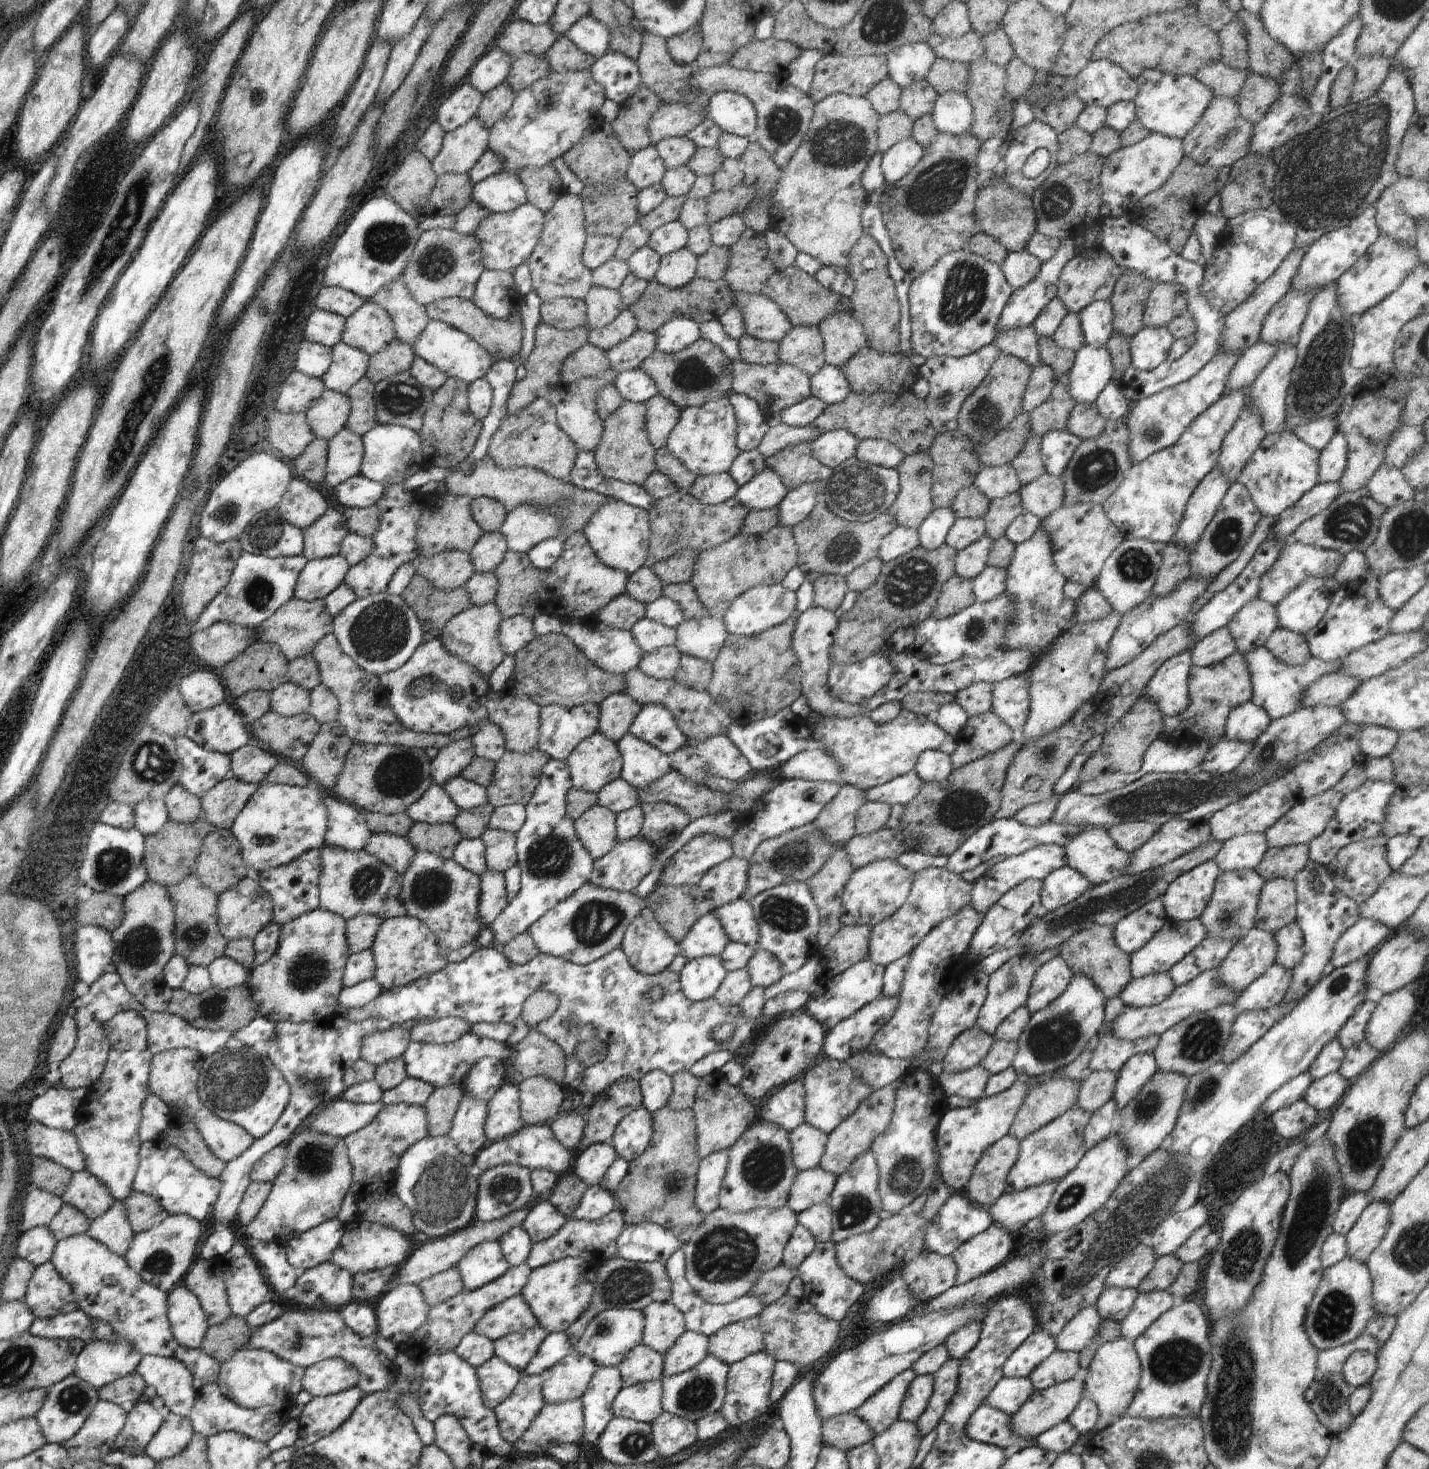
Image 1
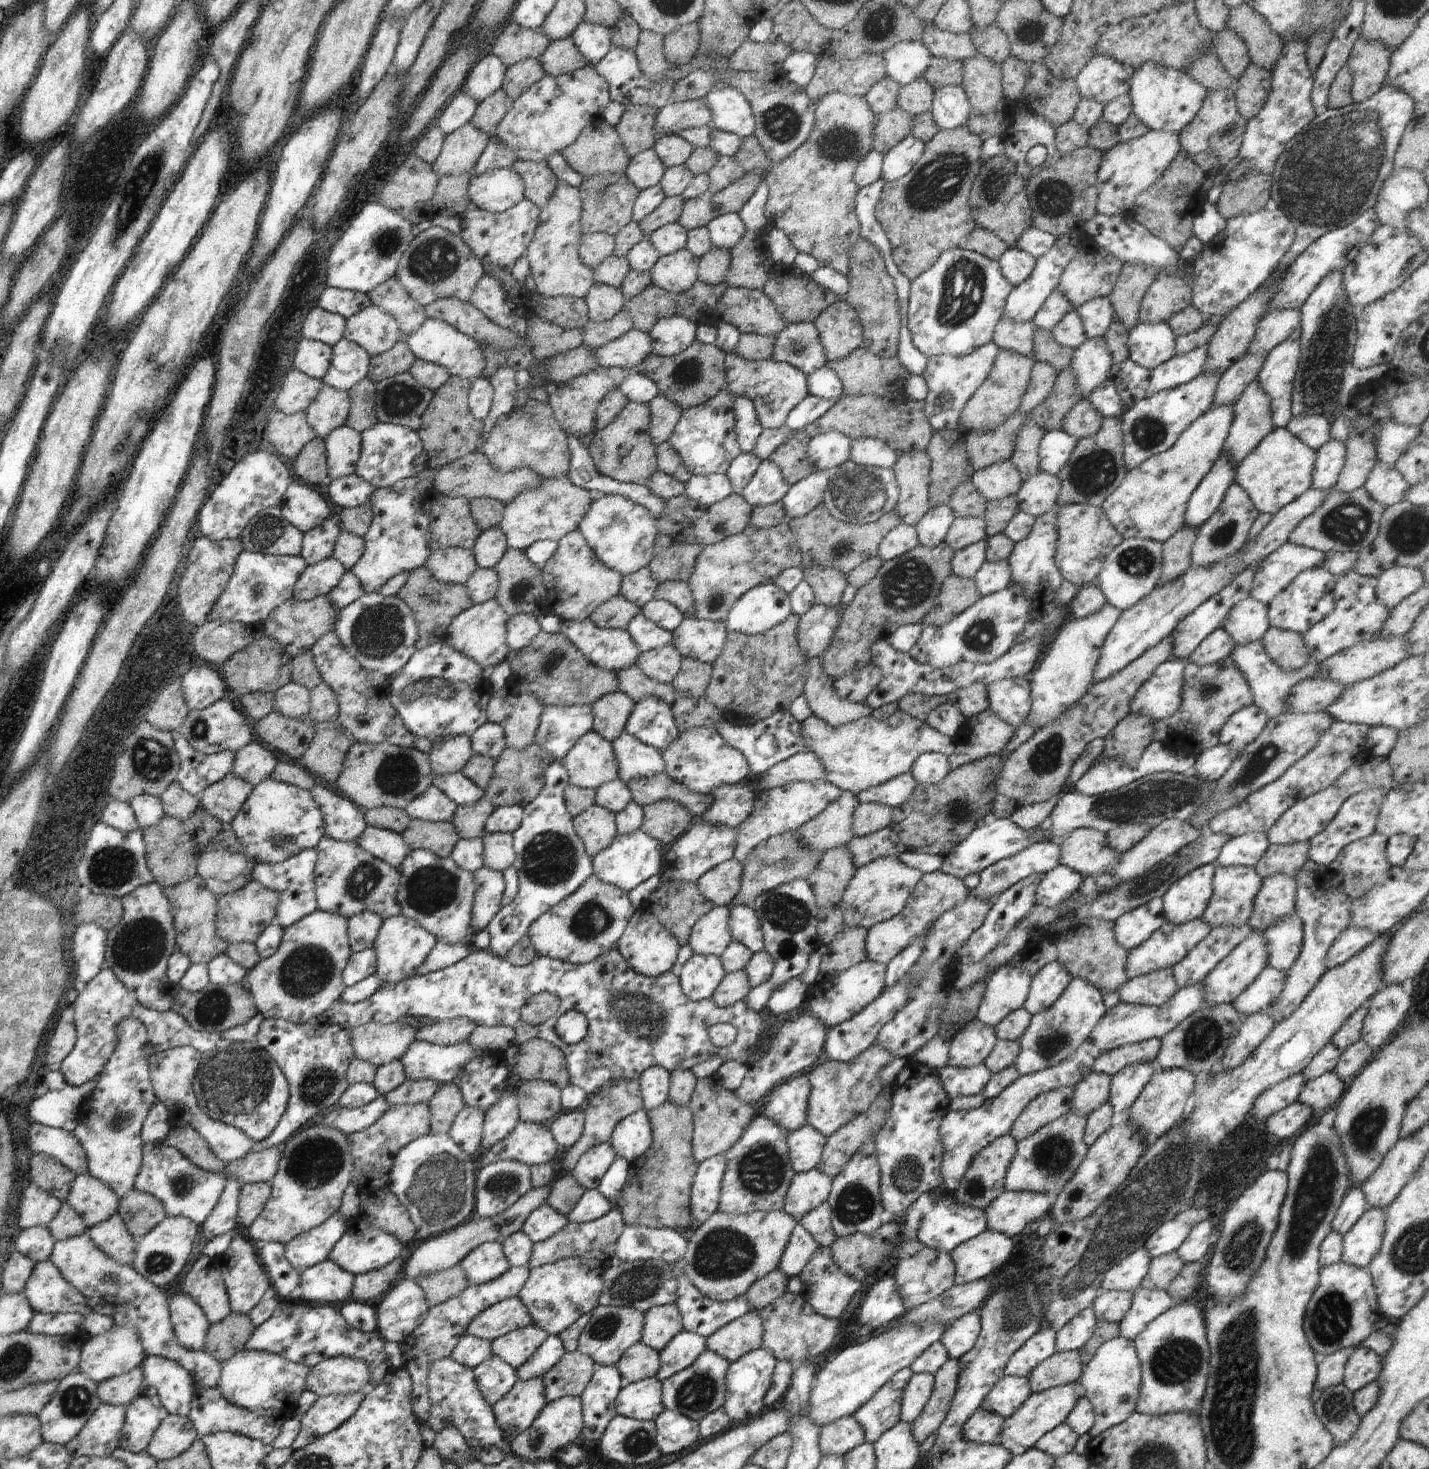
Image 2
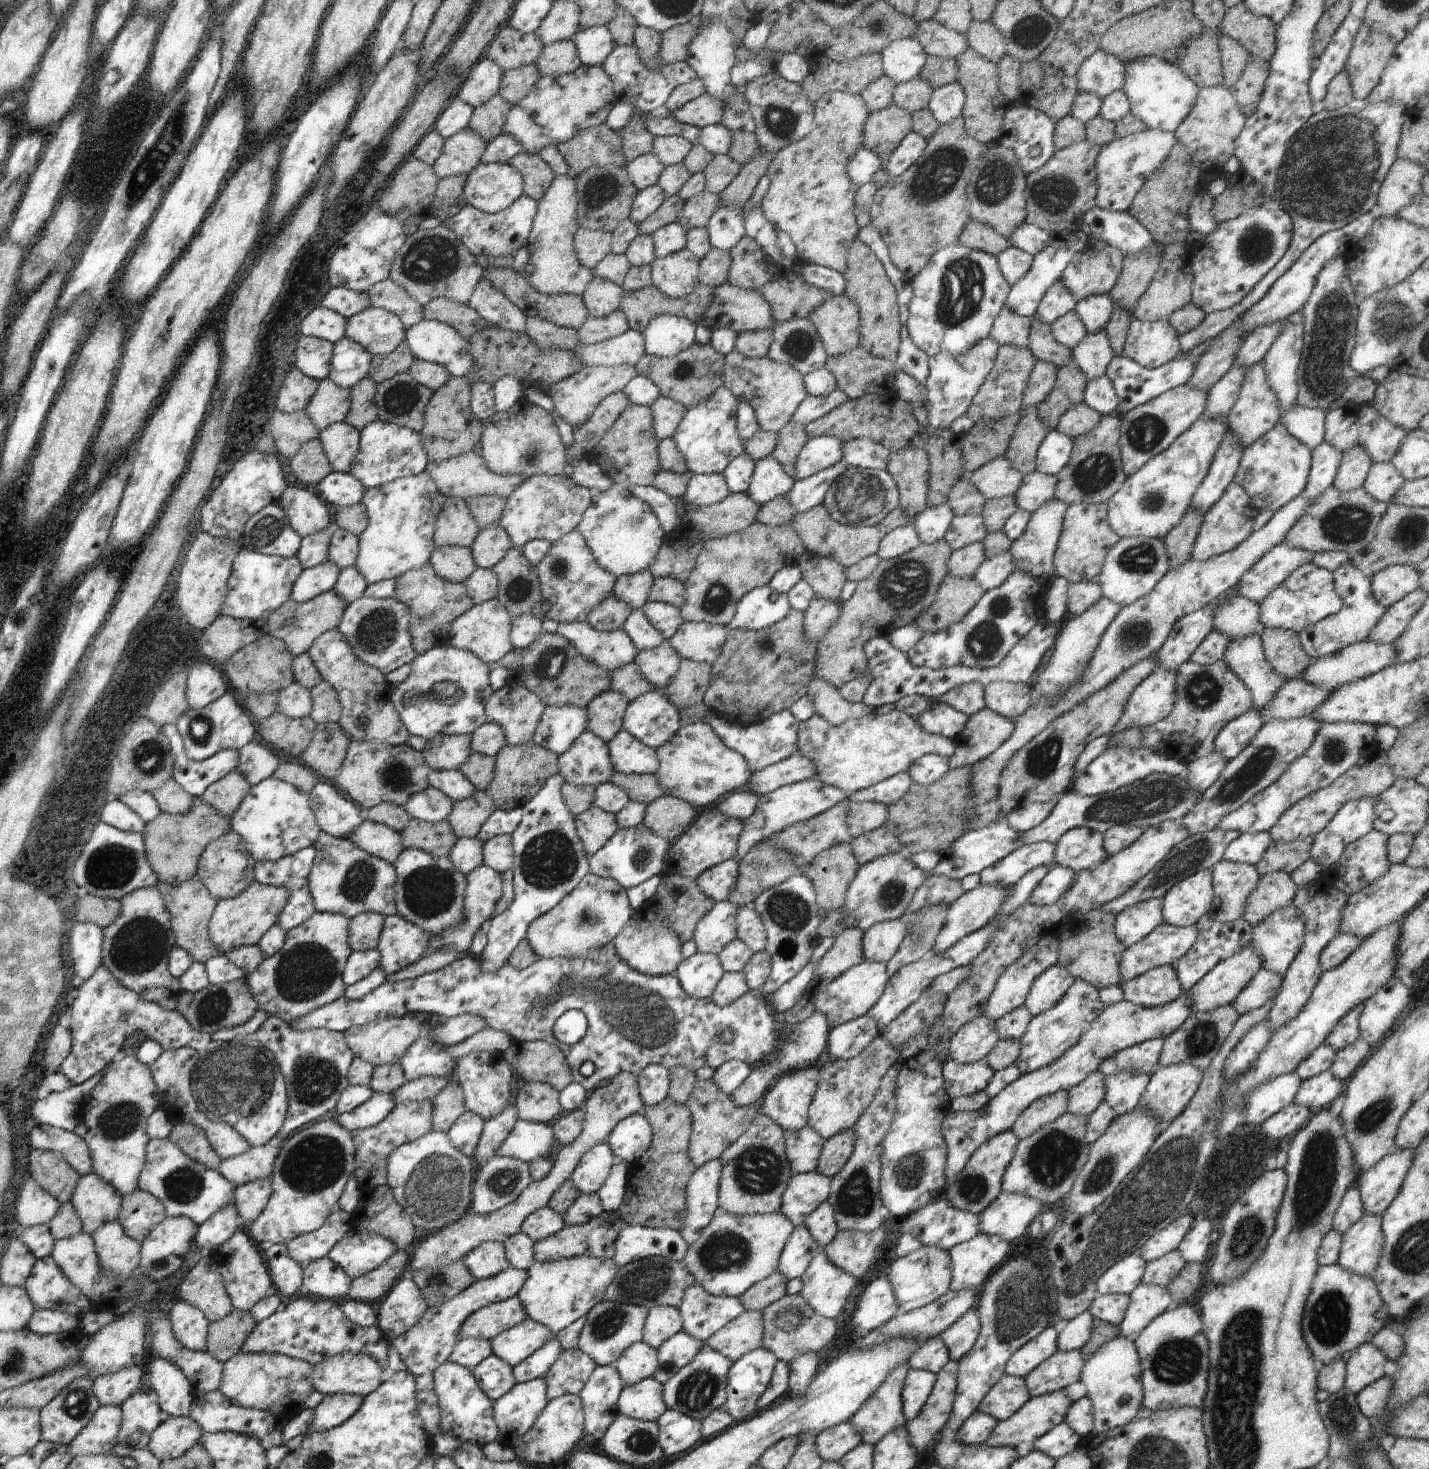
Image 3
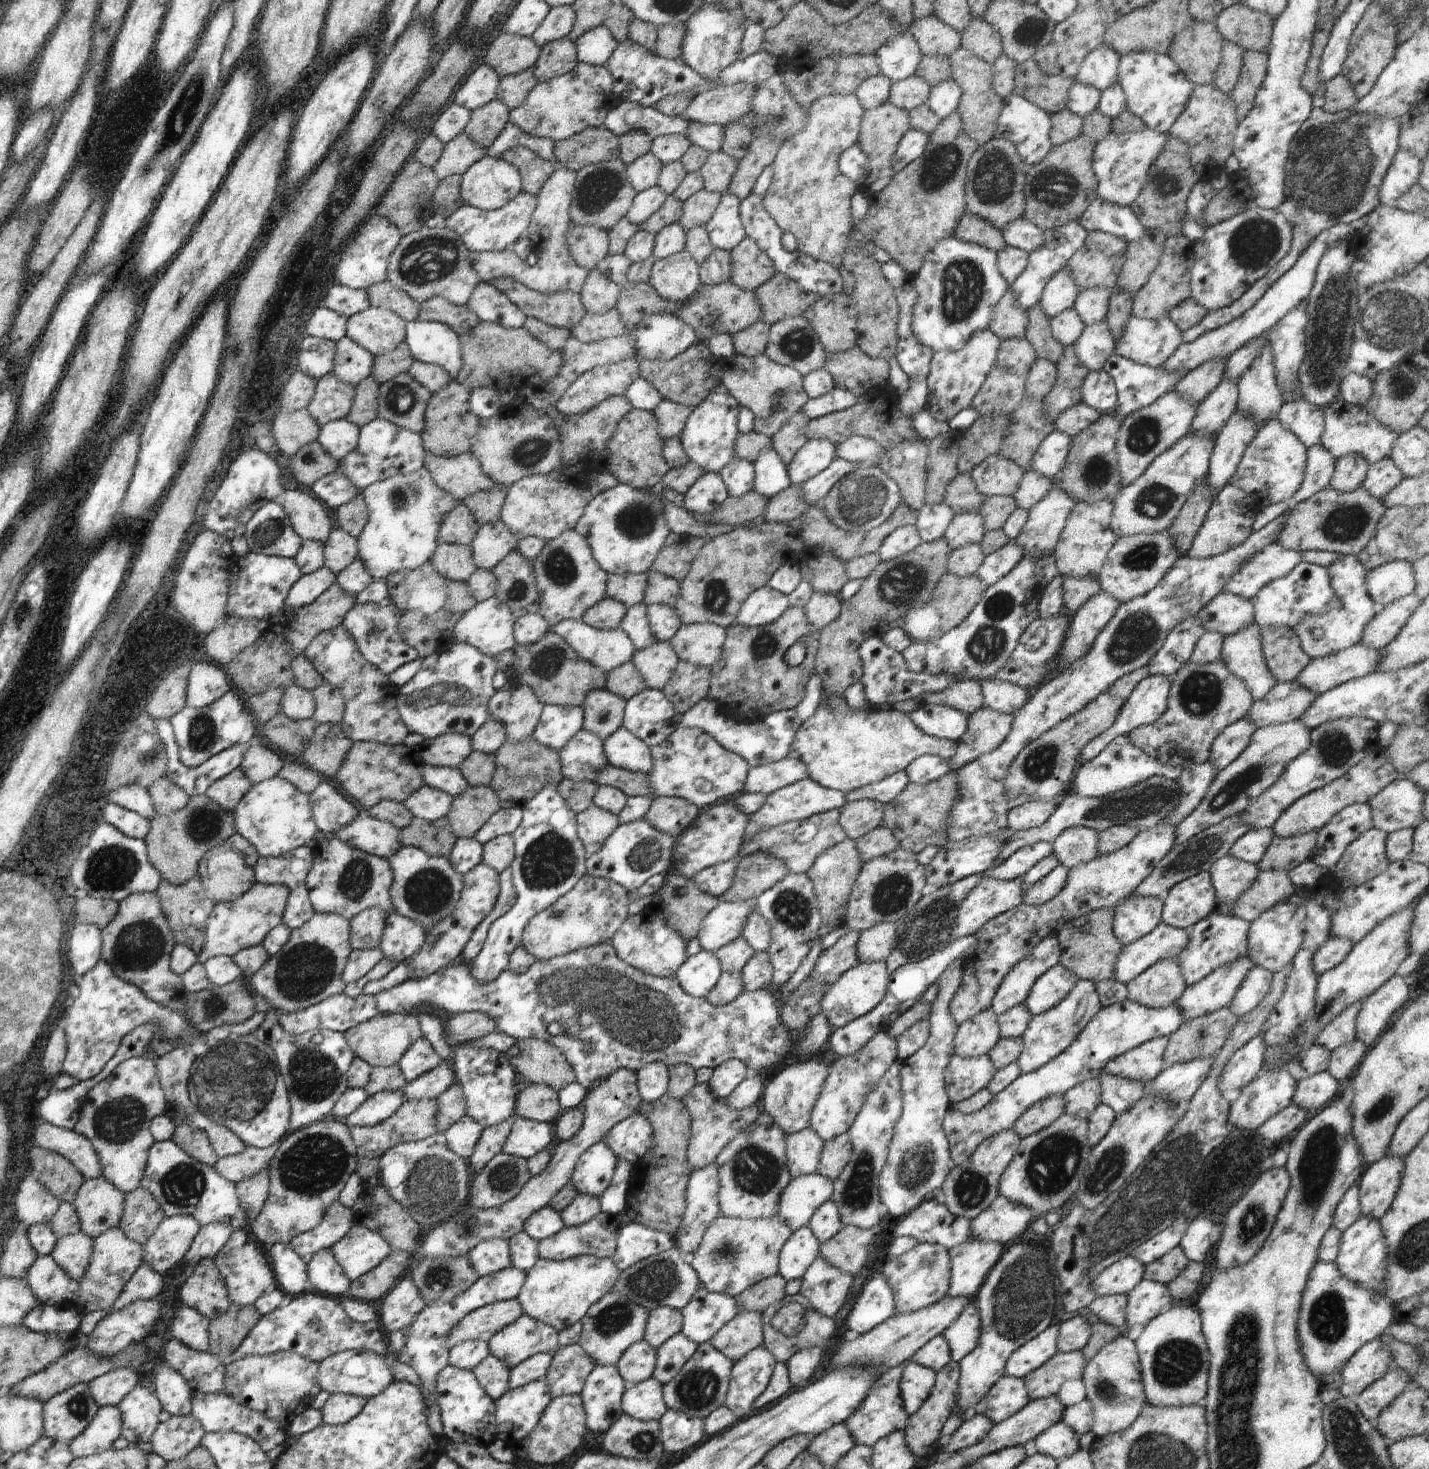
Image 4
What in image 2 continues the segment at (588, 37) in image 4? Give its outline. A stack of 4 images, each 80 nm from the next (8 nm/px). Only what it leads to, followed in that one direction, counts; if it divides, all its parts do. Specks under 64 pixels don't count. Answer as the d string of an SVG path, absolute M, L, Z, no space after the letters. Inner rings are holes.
M582 21L571 37L580 54L590 65L600 62L612 49L610 28L601 24Z

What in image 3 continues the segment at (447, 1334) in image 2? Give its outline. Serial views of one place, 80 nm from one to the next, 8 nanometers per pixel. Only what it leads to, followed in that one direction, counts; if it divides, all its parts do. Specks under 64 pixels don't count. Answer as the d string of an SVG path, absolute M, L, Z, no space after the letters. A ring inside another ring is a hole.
M510 1266L496 1276L475 1280L468 1288L465 1288L451 1299L448 1298L443 1302L428 1306L421 1319L409 1331L390 1341L390 1345L394 1346L401 1359L406 1363L407 1371L414 1377L417 1388L415 1393L418 1414L422 1417L425 1428L431 1435L439 1432L439 1419L441 1416L437 1394L434 1390L433 1374L441 1364L449 1360L455 1344L460 1340L459 1330L462 1323L474 1311L480 1310L489 1304L517 1296L527 1278L526 1269L517 1269Z

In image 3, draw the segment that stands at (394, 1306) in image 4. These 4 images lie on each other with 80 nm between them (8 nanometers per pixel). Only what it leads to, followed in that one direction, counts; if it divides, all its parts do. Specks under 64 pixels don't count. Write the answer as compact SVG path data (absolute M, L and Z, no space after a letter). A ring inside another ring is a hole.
M410 1273L403 1275L380 1304L378 1328L392 1341L414 1326L428 1307L422 1289L416 1286Z

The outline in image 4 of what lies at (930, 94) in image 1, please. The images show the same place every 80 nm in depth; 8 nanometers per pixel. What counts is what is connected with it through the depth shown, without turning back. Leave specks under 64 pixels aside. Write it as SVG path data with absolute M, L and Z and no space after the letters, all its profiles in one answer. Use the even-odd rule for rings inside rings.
M918 75L893 82L889 90L889 102L896 108L911 111L927 102L931 86Z

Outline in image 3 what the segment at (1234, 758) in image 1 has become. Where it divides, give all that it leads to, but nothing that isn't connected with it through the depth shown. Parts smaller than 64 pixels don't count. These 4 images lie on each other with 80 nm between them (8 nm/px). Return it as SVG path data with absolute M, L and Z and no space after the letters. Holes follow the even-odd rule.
M1213 751L1208 756L1187 763L1187 783L1191 789L1201 795L1211 784L1216 782L1220 773L1226 768L1228 760L1221 753Z

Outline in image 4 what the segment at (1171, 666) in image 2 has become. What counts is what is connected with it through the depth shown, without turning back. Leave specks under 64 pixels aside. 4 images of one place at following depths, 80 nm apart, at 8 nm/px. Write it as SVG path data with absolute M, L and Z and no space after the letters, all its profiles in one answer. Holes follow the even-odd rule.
M1148 675L1143 678L1136 688L1130 693L1130 696L1120 702L1120 710L1114 724L1110 725L1102 734L1094 737L1081 750L1082 756L1080 760L1086 762L1092 760L1103 748L1106 748L1112 741L1119 741L1125 739L1131 730L1134 728L1153 723L1158 720L1159 716L1164 714L1167 707L1167 696L1171 687L1171 678L1160 675Z

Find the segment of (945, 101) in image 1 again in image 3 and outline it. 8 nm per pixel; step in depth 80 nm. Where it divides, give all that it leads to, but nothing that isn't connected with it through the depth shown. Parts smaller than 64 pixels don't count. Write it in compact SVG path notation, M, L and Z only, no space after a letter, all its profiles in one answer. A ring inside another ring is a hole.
M950 83L933 89L928 108L940 125L948 124L963 115L966 95L960 84Z

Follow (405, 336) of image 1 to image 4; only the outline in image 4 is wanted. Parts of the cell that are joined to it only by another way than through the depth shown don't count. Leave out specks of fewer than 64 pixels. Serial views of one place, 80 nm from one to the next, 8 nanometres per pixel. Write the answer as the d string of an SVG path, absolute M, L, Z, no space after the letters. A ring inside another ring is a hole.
M390 281L370 285L367 293L372 307L390 309L407 323L416 320L420 308L419 302L410 298L410 295L403 290L392 286Z

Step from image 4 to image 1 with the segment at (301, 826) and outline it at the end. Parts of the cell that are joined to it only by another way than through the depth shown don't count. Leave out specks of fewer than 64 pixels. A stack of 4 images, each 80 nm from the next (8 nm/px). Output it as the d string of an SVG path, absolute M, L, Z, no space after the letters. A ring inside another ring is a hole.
M262 782L242 812L238 813L230 829L238 839L242 858L254 876L260 871L288 864L303 852L320 850L325 843L328 827L323 791L307 786Z

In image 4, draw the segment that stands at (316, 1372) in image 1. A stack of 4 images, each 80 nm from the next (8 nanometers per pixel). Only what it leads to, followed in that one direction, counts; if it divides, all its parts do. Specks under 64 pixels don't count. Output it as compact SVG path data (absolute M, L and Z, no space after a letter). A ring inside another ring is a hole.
M342 1351L330 1355L320 1362L317 1379L320 1388L328 1391L331 1395L344 1393L369 1399L378 1396L395 1380L393 1368L390 1366L392 1364L389 1357L372 1351Z

